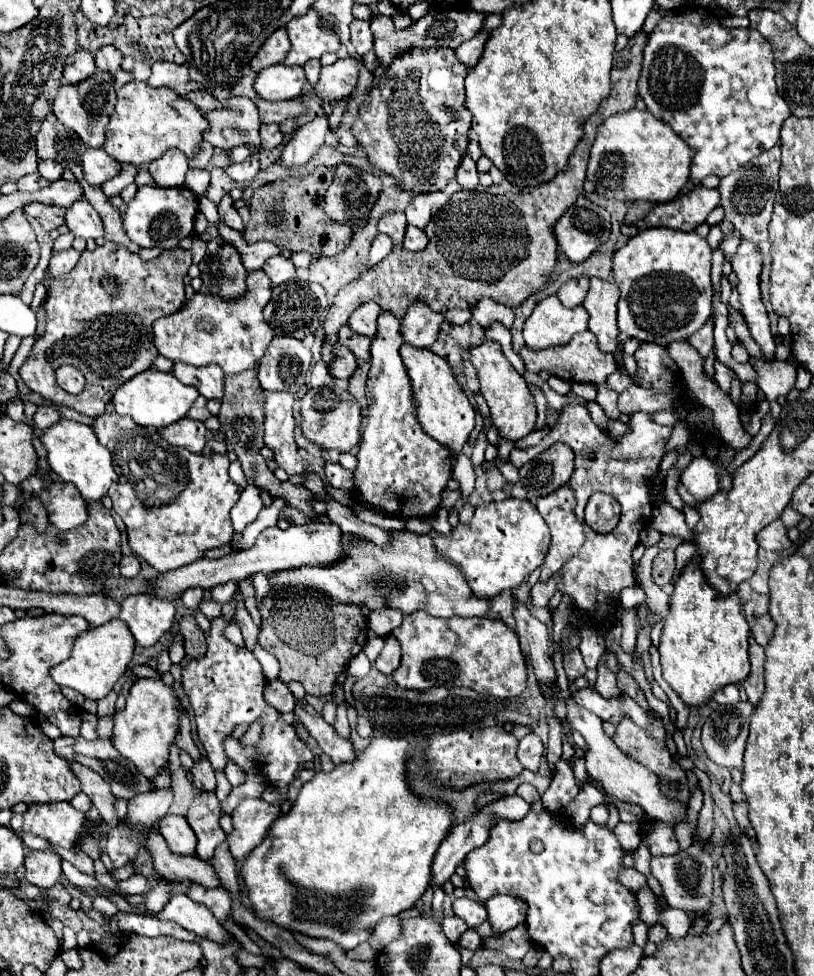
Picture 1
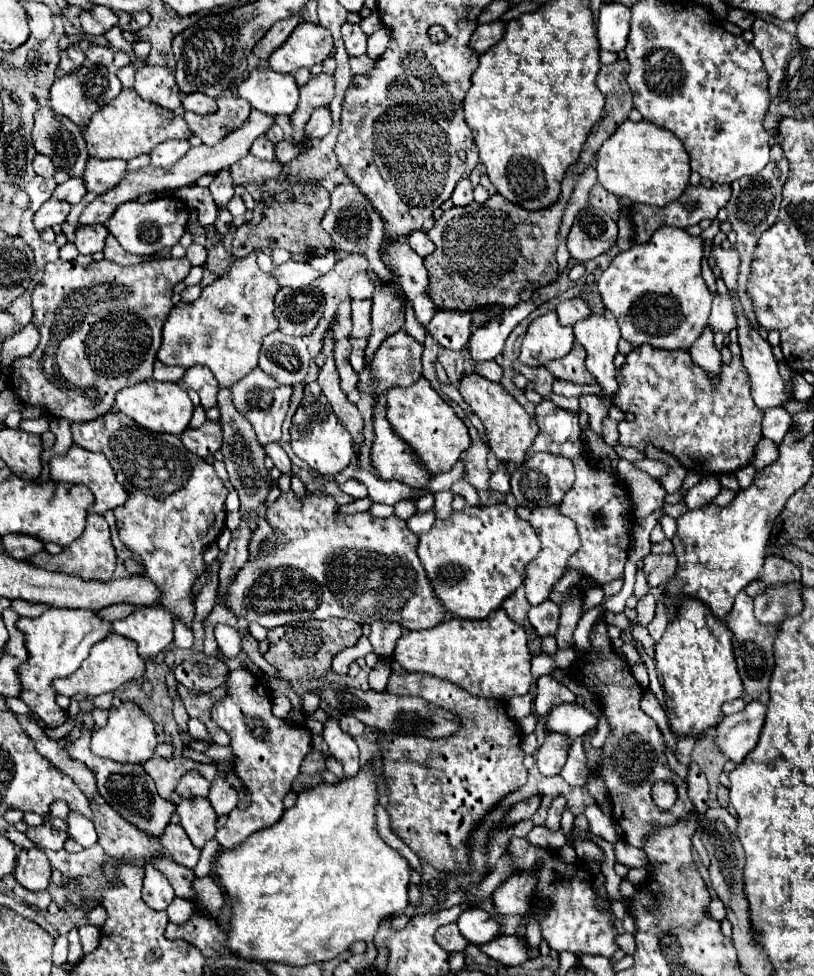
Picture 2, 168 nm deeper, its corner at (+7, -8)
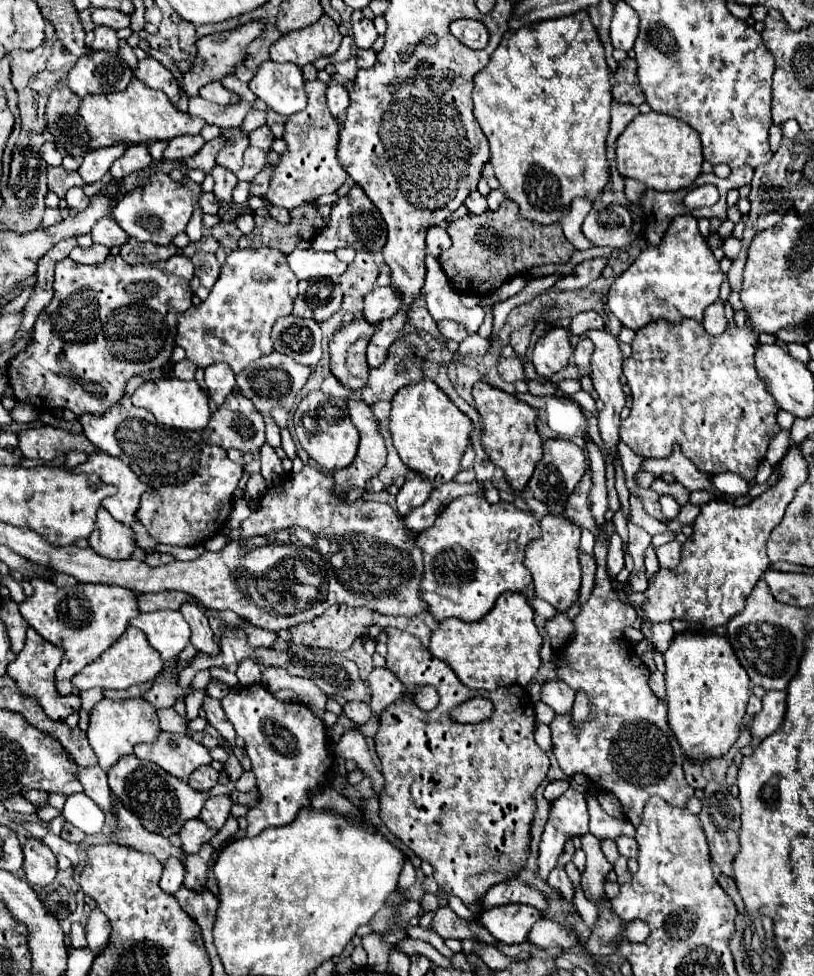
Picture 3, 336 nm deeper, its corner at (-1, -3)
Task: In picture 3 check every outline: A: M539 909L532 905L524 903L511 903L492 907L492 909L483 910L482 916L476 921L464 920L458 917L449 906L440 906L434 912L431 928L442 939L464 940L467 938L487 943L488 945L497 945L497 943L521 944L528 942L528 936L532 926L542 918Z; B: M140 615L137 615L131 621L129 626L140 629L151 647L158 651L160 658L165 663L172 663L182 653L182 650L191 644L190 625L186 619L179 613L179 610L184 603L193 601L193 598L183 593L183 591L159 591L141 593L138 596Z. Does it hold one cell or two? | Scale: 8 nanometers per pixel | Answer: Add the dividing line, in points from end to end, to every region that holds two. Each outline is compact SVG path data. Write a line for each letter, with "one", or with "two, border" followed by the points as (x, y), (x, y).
A: two, border (476, 921), (487, 930), (498, 942)
B: two, border (178, 611), (160, 609), (141, 612)

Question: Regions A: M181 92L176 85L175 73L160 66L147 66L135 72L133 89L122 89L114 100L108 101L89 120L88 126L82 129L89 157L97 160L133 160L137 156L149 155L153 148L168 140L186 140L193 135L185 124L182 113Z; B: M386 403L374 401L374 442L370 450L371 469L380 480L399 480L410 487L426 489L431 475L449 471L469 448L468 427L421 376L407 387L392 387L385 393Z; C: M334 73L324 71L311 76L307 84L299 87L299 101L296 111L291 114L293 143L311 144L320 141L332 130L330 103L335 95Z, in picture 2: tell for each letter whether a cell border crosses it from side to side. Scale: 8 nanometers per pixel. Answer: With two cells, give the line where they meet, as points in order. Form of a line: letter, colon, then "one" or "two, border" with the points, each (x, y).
A: two, border (133, 88), (143, 99), (171, 111), (177, 111)
B: two, border (386, 403), (385, 417), (391, 428), (409, 445), (431, 474)
C: two, border (328, 108), (318, 107), (305, 123), (304, 139), (307, 143)

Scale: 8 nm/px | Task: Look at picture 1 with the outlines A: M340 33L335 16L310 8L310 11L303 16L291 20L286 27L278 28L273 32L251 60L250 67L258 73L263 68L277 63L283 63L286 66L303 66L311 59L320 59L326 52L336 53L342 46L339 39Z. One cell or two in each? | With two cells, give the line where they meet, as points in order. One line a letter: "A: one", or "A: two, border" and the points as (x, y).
A: two, border (286, 27), (289, 49), (282, 60), (283, 62)

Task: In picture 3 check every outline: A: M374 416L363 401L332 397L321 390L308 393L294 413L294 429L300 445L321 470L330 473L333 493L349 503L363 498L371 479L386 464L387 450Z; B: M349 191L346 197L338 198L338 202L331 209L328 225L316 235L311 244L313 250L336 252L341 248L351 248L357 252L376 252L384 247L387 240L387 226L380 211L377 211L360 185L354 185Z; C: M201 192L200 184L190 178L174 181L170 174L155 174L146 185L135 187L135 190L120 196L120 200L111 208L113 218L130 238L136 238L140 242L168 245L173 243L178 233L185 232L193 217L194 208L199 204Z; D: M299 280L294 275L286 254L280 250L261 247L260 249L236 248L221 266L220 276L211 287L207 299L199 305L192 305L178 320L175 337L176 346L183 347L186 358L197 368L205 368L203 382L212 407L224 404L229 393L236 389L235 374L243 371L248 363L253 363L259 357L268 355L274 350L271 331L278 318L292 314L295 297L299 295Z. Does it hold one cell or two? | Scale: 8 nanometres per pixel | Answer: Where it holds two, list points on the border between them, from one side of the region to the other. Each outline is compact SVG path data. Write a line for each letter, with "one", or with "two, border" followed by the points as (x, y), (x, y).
A: two, border (347, 399), (350, 420), (359, 433), (358, 446), (355, 456), (347, 466), (330, 473)
B: one
C: one
D: two, border (205, 368), (213, 362), (222, 361), (235, 373)

